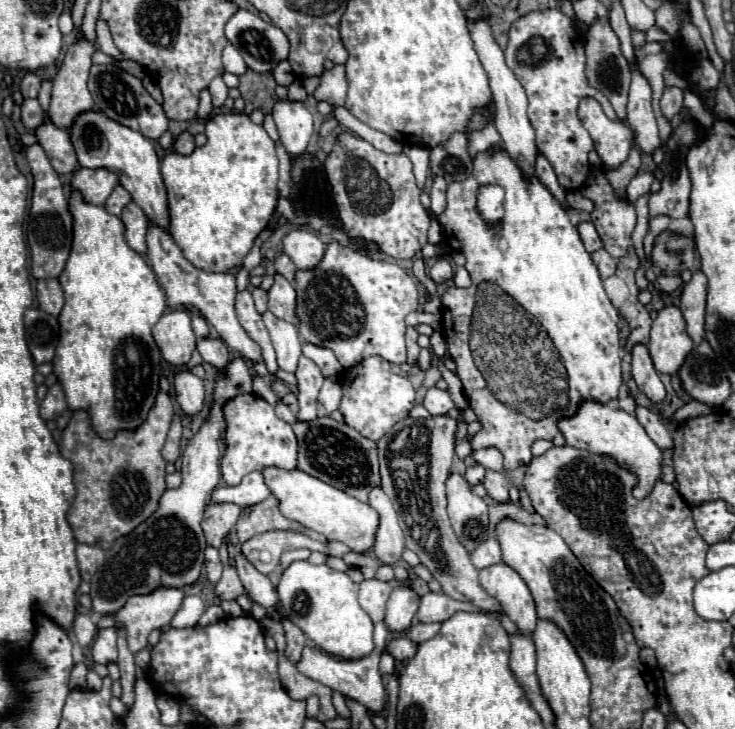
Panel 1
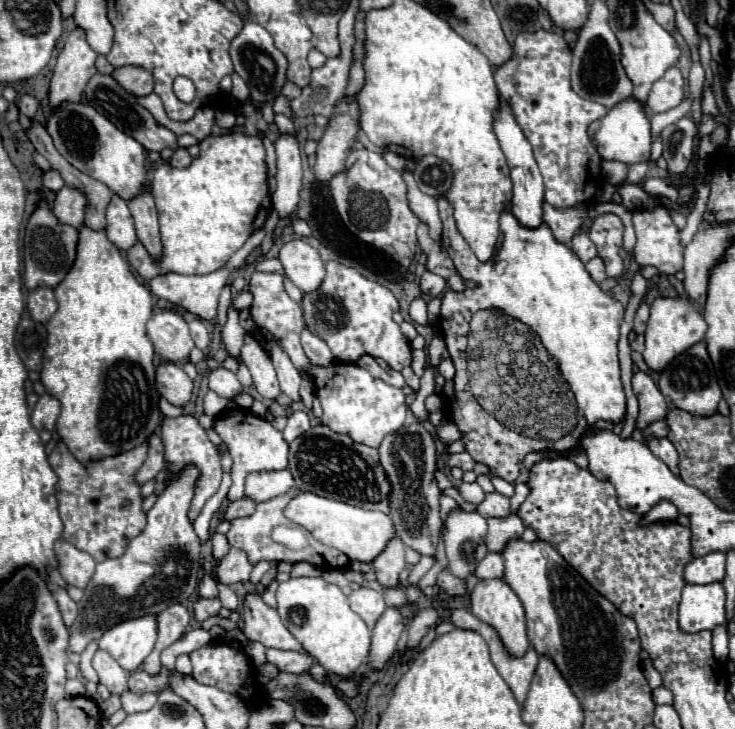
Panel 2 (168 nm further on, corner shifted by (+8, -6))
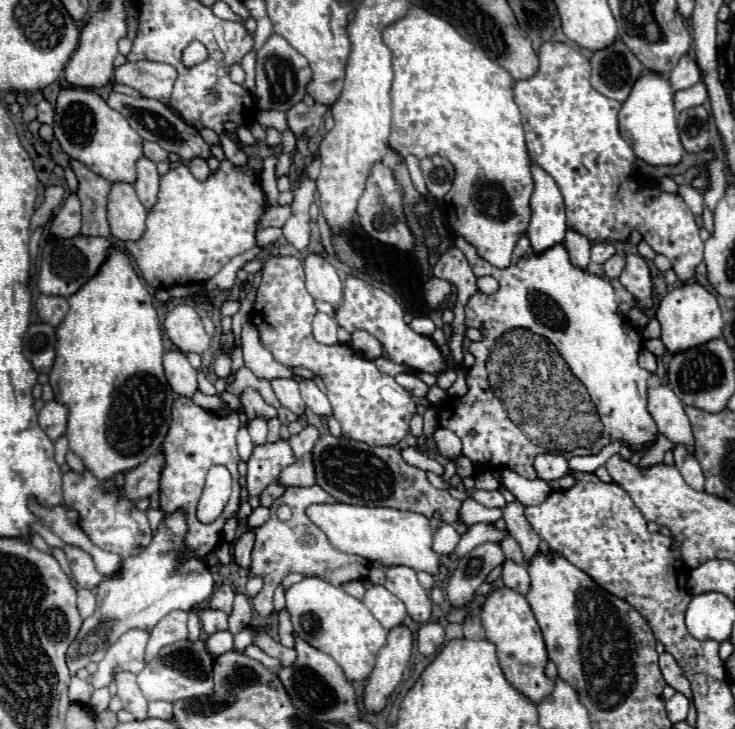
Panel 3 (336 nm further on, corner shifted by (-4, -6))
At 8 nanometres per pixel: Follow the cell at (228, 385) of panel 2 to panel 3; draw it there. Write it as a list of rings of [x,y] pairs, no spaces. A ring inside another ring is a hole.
[[[244,388],[240,394],[240,402],[242,402],[248,418],[256,418],[256,416],[272,418],[272,416],[276,416],[276,408],[268,406],[254,388]]]

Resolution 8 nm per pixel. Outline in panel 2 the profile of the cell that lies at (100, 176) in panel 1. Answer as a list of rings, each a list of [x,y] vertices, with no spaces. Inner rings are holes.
[[[64,186],[56,194],[56,200],[52,204],[52,212],[56,210],[56,220],[60,220],[60,224],[70,224],[74,228],[80,228],[84,222],[86,204],[88,204],[88,200],[80,190]]]

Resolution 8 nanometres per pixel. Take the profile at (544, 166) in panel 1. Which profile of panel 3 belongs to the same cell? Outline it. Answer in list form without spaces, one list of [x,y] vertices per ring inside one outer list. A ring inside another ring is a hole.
[[[568,228],[564,246],[566,246],[568,254],[570,254],[572,264],[576,264],[580,268],[588,266],[588,262],[590,262],[590,240],[584,234],[578,234],[576,230]]]

